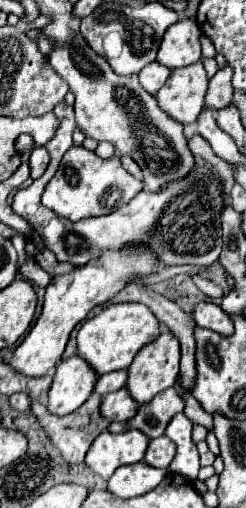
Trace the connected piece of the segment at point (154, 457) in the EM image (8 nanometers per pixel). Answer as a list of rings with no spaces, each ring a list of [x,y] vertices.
[[[156,437],[150,439],[144,461],[152,467],[168,467],[170,461],[174,459],[174,453],[176,453],[176,445],[168,437]]]

